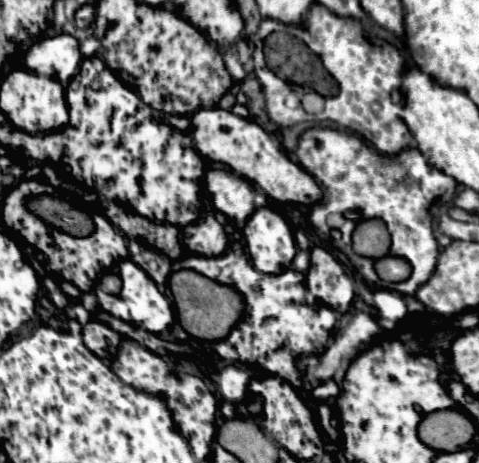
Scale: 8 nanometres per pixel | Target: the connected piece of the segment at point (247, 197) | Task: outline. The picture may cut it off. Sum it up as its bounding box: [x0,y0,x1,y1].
[204,169,254,221]

